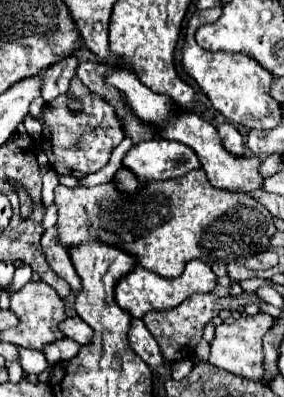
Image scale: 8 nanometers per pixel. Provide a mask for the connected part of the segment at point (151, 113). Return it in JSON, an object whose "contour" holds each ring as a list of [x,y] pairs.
{"contour":[[[117,70],[113,74],[107,76],[107,82],[113,84],[115,88],[119,88],[129,106],[133,108],[133,112],[137,112],[137,116],[147,122],[147,124],[153,124],[157,128],[163,128],[161,130],[161,136],[167,138],[167,140],[177,140],[181,144],[187,144],[189,148],[193,148],[193,152],[199,156],[201,160],[201,166],[203,170],[207,172],[207,178],[209,182],[215,186],[215,188],[225,188],[225,190],[231,190],[231,188],[239,188],[243,192],[255,192],[255,190],[263,190],[263,182],[265,178],[261,176],[259,168],[261,168],[261,160],[255,158],[255,156],[235,156],[231,152],[225,150],[223,142],[221,142],[221,136],[217,132],[215,126],[211,126],[209,122],[205,122],[201,116],[197,116],[195,112],[183,112],[183,114],[177,114],[175,112],[175,106],[171,102],[169,96],[165,94],[155,94],[151,92],[145,84],[141,84],[137,80],[137,76],[129,70]]]}

